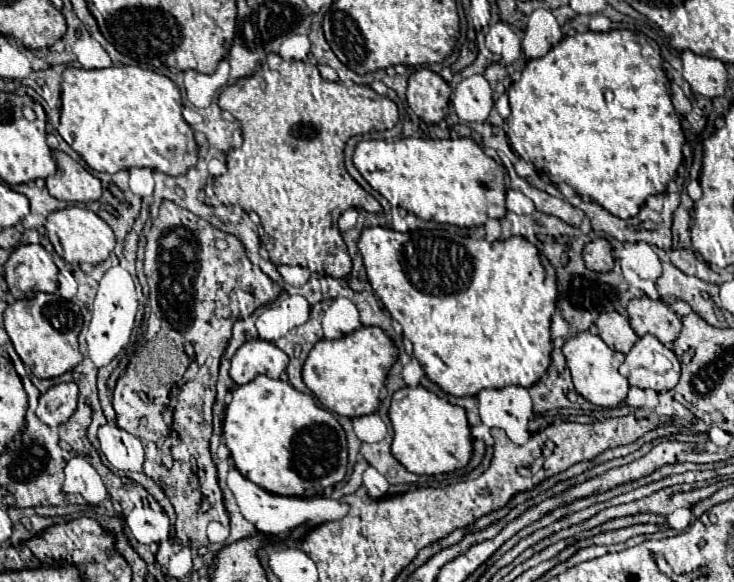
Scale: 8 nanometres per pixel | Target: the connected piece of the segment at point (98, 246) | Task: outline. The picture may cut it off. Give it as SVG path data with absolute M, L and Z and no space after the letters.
M68 206L64 210L56 210L48 216L48 222L45 225L46 236L58 256L62 256L66 262L70 264L80 264L80 262L88 262L88 264L100 264L102 260L106 260L110 256L110 252L114 250L116 238L112 228L94 212L80 208L80 206Z

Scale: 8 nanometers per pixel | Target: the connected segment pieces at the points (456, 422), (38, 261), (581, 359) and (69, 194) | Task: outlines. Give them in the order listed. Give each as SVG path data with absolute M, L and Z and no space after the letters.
M406 386L392 396L390 422L394 428L392 454L414 474L446 474L466 468L472 458L472 434L466 410L436 396L424 386Z
M40 244L18 246L4 264L4 272L8 290L14 298L58 290L58 268L52 254Z
M582 332L578 336L568 338L566 344L562 346L562 352L566 356L574 386L586 400L590 400L594 406L602 406L602 408L614 408L614 406L618 406L620 402L626 400L630 384L618 372L618 366L624 362L622 352L608 348L604 344L604 340L596 334L592 334L592 332Z
M54 152L58 170L46 178L48 192L66 202L92 202L102 194L102 184L82 164L72 160L66 152Z

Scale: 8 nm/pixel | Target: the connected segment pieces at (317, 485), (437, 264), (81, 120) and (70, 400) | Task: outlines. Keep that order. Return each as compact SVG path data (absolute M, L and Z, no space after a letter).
M258 376L244 386L236 386L232 390L232 402L226 408L224 416L224 444L230 448L230 456L234 466L250 478L250 482L270 490L272 494L282 496L310 496L316 490L334 486L346 476L348 462L348 446L346 432L332 412L320 408L310 394L298 392L290 386L290 382L274 380L268 376Z
M366 228L358 240L358 250L364 258L364 268L368 274L368 280L376 292L376 296L382 300L384 308L390 310L392 318L402 326L402 332L406 338L410 338L414 346L414 358L420 362L422 370L426 376L438 384L446 394L452 396L476 396L484 388L504 388L510 384L516 386L532 386L538 382L538 378L548 370L550 366L550 352L552 352L552 338L550 338L550 318L556 310L556 270L548 266L548 262L542 258L538 248L530 244L522 236L512 236L508 240L474 240L470 236L460 236L456 232L448 232L444 228L434 228L434 230L416 230L416 232L394 232L388 228Z
M110 66L110 68L102 68L102 70L84 70L84 68L66 68L62 74L61 83L61 108L60 108L60 126L58 126L58 134L70 144L70 148L74 152L78 152L84 162L96 170L96 172L108 172L114 174L118 170L130 170L130 168L152 168L158 172L164 172L168 176L180 176L184 174L188 168L192 168L196 164L196 142L194 142L194 134L192 128L186 124L186 120L182 118L182 98L180 98L180 90L178 86L166 78L152 70L142 70L140 66Z
M74 382L56 384L40 396L36 416L48 426L58 426L72 416L72 412L76 410L76 402L78 386Z

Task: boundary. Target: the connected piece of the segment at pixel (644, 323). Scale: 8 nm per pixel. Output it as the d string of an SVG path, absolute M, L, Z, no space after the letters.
M648 296L630 300L628 320L638 336L654 334L666 346L670 346L682 330L682 320L662 300Z

